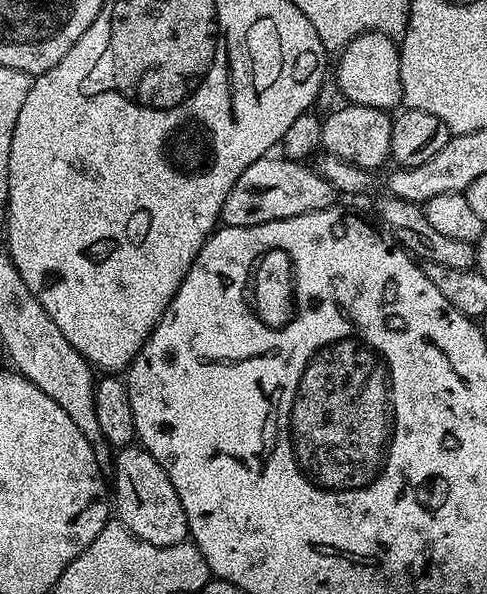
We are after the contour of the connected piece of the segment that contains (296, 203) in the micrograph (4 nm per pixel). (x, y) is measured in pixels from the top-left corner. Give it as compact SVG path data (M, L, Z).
M267 156L248 164L240 172L240 180L232 184L228 200L224 200L221 221L227 226L255 226L272 220L288 220L308 212L329 210L335 205L336 191L313 165L285 156Z

